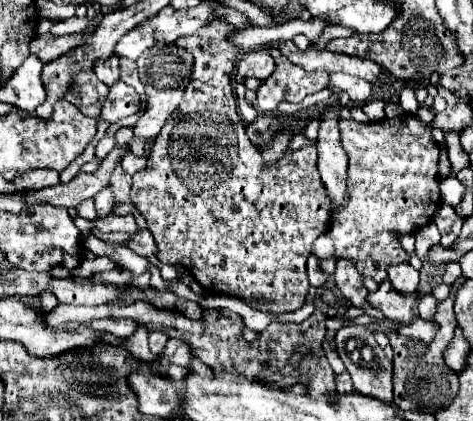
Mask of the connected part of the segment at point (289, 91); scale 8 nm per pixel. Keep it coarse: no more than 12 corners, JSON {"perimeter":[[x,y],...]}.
{"perimeter":[[271,50],[275,72],[257,90],[255,108],[301,102],[327,88],[327,72],[305,72]]}

